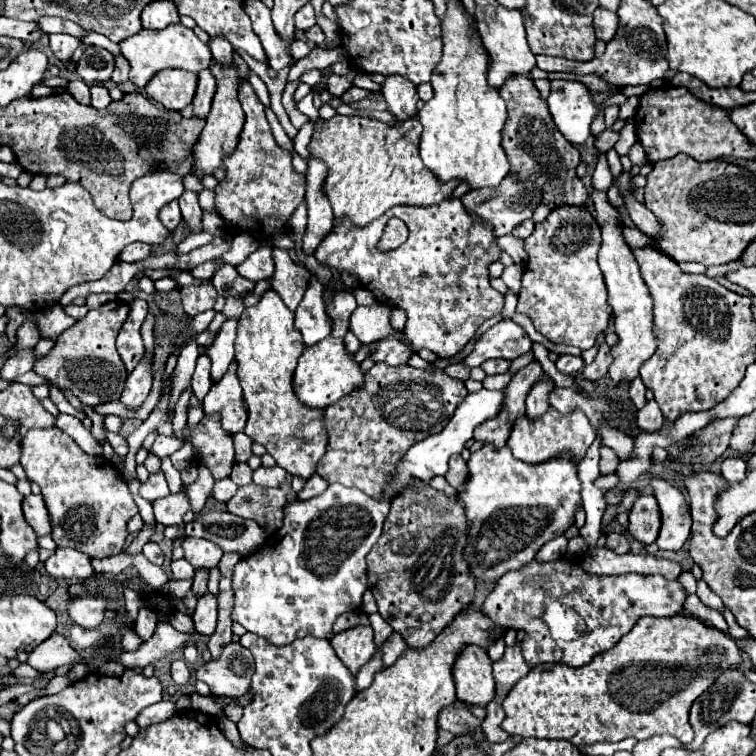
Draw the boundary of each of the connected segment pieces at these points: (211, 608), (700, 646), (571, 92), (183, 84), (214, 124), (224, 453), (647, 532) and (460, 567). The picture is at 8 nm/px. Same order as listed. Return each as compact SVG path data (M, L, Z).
M206 593L204 599L198 599L198 605L192 615L194 631L198 635L212 635L216 629L216 597Z
M690 615L674 617L640 617L636 625L610 651L596 655L590 665L536 665L506 695L506 719L502 729L508 735L534 739L564 739L572 745L590 745L598 741L622 741L626 737L648 739L650 735L670 733L682 743L690 743L694 733L688 723L690 705L722 675L726 669L738 669L742 655L732 637L704 625Z
M550 81L550 99L546 99L546 103L558 131L570 143L580 145L590 137L590 123L598 107L592 101L592 93L582 83Z
M180 69L160 71L146 85L146 95L162 103L168 111L182 111L192 103L198 85L198 75Z
M218 61L212 63L210 67L214 71L214 77L216 77L216 93L214 93L214 99L212 99L212 109L210 109L210 115L206 119L206 125L196 141L196 147L192 149L194 151L194 157L196 157L196 163L194 163L194 175L200 179L204 175L212 175L212 171L216 167L222 167L222 159L228 157L236 145L238 145L238 135L244 127L244 111L242 111L242 105L238 101L238 85L240 85L240 75L238 75L238 69L236 65L220 65Z
M204 415L196 427L184 427L184 431L176 431L174 437L180 441L190 441L196 449L198 463L208 467L216 481L226 479L234 465L234 443L232 435L222 429L220 415Z
M640 495L630 509L628 533L636 541L650 545L656 541L658 531L660 531L660 507L652 495Z
M432 487L406 489L392 501L388 519L380 543L368 553L368 579L370 591L378 603L378 613L398 631L406 645L422 649L434 641L434 637L454 621L454 617L472 603L476 579L468 575L468 563L464 563L464 543L468 537L468 519L464 515L464 503L456 497L448 497Z

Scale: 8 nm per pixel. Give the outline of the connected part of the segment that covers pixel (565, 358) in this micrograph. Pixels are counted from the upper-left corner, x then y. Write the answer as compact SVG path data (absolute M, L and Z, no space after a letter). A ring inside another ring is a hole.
M560 355L560 359L556 361L556 367L558 367L560 373L572 375L572 373L578 373L584 367L584 359L574 357L574 355Z

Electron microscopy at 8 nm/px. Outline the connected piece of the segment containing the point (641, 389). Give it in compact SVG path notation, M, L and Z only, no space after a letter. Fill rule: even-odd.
M634 379L634 407L642 409L646 403L646 387L642 379Z

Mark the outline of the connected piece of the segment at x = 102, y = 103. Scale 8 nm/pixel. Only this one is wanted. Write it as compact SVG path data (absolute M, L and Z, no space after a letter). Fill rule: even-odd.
M92 85L92 107L96 109L106 109L112 103L110 93L104 85Z

